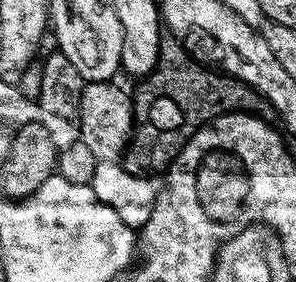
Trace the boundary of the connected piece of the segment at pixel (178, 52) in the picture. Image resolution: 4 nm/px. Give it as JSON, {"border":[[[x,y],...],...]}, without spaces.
{"border":[[[172,34],[162,35],[155,66],[148,76],[138,83],[141,85],[137,88],[137,96],[135,92],[132,97],[135,123],[119,163],[122,168],[136,176],[152,177],[154,175],[153,172],[164,173],[169,165],[172,164],[174,158],[181,153],[185,143],[199,129],[204,128],[210,120],[216,120],[217,117],[226,115],[227,110],[244,109],[246,113],[256,114],[266,122],[273,122],[278,119],[276,110],[251,85],[245,84],[241,80],[235,80],[232,76],[222,74],[220,71],[217,71],[217,73],[212,72],[209,68],[204,68],[199,61],[192,60],[189,57],[188,50],[181,44],[184,43]]]}

